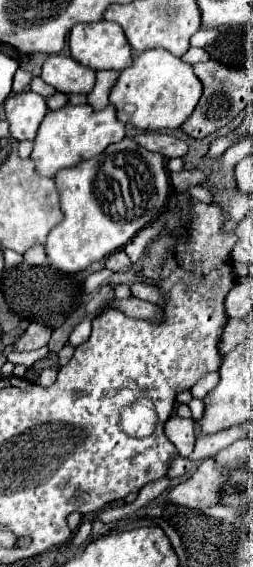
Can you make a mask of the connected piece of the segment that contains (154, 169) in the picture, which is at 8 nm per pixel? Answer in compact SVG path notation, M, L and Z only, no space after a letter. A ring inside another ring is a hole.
M125 137L101 155L55 175L63 221L51 229L45 249L49 263L65 273L87 269L95 261L123 249L139 229L149 225L165 205L169 175L165 159ZM145 179L145 183L143 183Z

